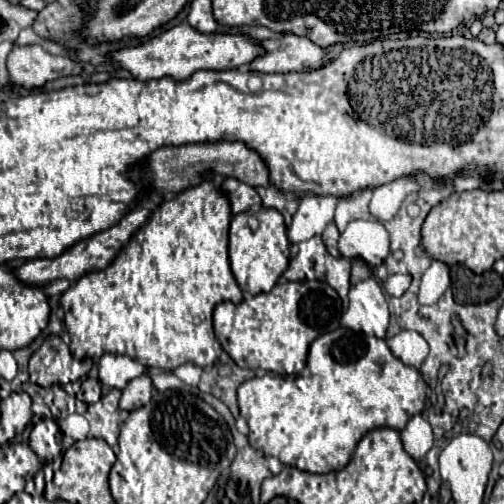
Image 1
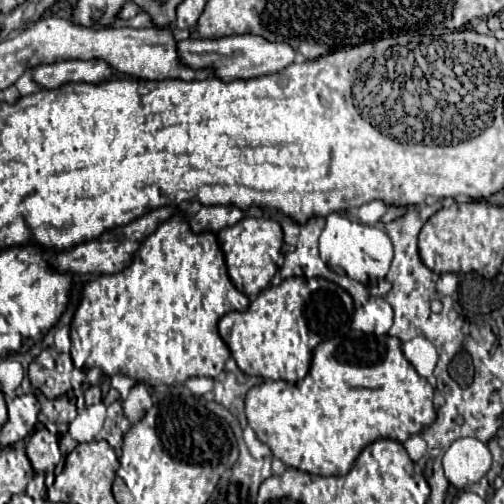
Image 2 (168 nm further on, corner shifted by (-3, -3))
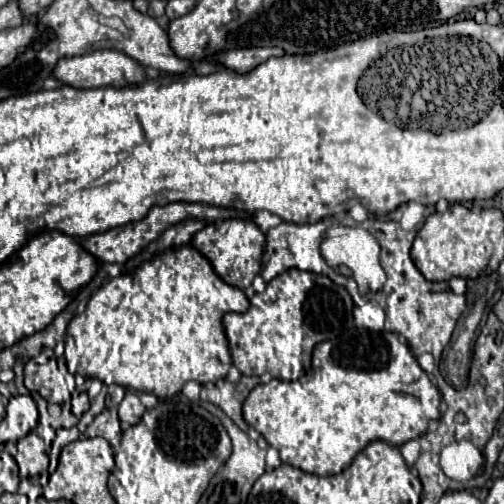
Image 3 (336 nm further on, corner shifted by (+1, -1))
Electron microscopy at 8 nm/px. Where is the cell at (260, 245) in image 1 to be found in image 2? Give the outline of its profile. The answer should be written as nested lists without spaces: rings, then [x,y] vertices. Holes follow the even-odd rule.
[[[242,217],[236,225],[230,225],[218,233],[218,241],[228,265],[228,275],[238,291],[244,295],[258,295],[270,285],[272,277],[278,273],[278,261],[282,257],[282,235],[280,223],[264,217]]]

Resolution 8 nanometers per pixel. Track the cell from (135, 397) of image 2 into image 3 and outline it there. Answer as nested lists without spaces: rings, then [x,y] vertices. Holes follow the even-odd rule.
[[[128,391],[126,397],[122,399],[122,403],[118,405],[118,417],[126,425],[136,425],[142,419],[144,411],[146,411],[146,407],[142,405],[138,393],[134,393],[134,391]]]

